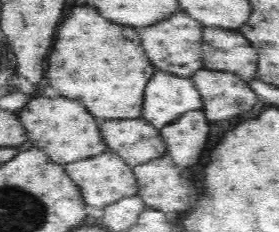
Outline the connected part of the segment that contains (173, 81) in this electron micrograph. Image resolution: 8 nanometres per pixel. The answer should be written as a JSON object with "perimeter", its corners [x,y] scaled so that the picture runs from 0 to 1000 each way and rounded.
{"perimeter":[[[556,306],[513,384],[502,504],[566,560],[659,478],[713,474],[720,457],[713,397],[681,341]]]}

